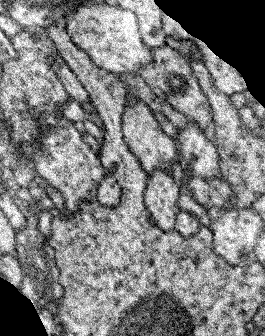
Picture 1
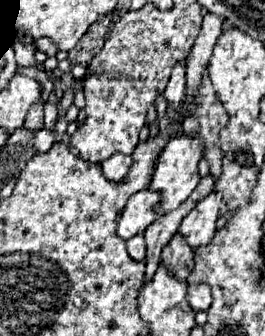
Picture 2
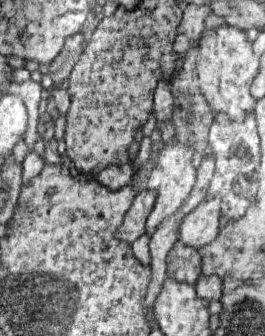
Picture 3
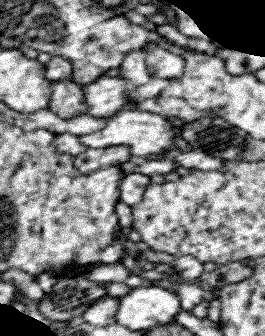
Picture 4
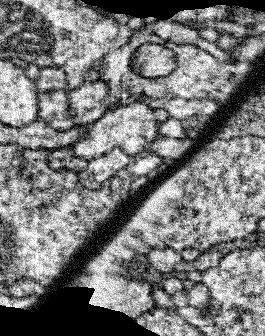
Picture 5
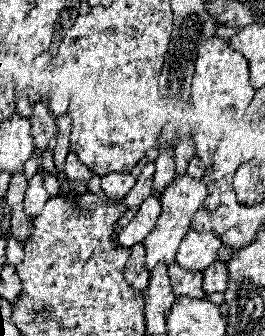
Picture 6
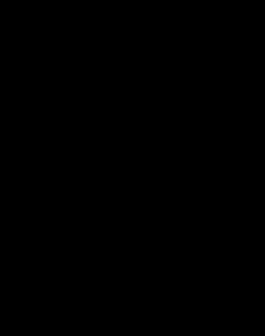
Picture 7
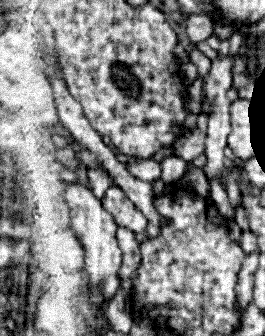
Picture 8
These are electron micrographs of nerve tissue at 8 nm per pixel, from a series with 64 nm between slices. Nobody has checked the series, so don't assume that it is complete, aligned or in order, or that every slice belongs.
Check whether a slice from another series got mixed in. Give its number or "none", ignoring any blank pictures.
none

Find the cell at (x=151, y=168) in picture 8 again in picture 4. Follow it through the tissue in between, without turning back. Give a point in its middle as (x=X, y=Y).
(x=132, y=186)

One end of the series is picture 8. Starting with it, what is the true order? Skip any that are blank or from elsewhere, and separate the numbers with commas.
8, 6, 5, 4, 3, 2, 1

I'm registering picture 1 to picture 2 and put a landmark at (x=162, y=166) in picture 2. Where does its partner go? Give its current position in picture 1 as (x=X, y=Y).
(x=136, y=156)

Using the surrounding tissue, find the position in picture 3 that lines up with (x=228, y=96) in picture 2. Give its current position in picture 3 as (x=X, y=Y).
(x=217, y=89)

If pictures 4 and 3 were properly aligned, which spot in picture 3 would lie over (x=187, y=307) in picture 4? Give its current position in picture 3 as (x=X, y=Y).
(x=16, y=92)

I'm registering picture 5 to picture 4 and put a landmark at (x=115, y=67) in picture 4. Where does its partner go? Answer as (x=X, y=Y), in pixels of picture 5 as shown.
(x=103, y=68)

